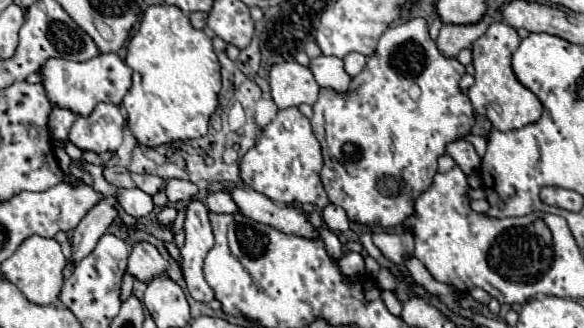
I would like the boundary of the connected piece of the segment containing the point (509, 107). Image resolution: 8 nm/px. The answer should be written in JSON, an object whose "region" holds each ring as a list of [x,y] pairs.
{"region":[[[493,22],[487,32],[473,42],[473,64],[475,64],[475,84],[469,88],[469,98],[477,114],[485,114],[493,128],[497,130],[517,130],[527,124],[533,124],[541,118],[543,104],[541,100],[525,88],[513,68],[511,68],[511,56],[519,46],[519,36],[515,28],[511,28],[505,22]]]}

